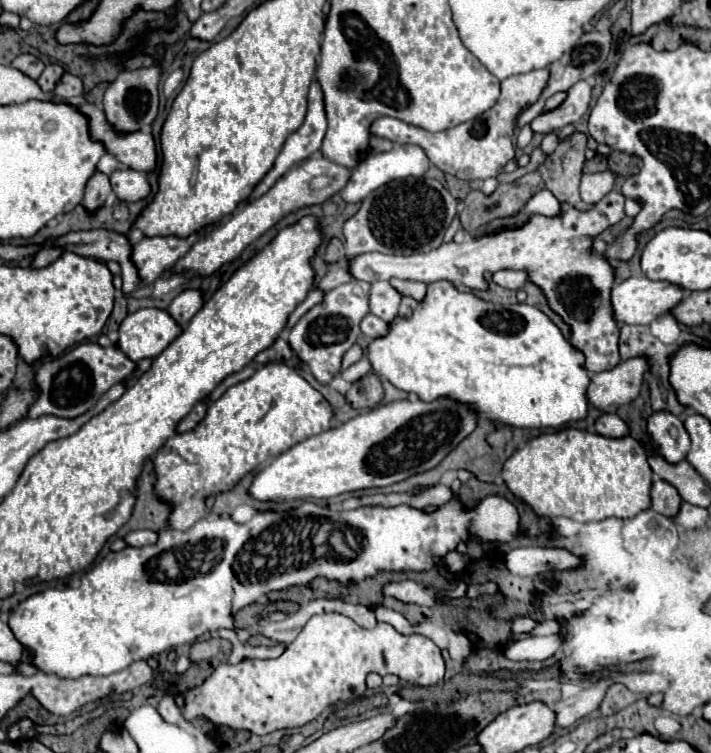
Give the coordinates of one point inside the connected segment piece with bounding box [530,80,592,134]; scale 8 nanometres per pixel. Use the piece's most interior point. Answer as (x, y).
(574, 107)

